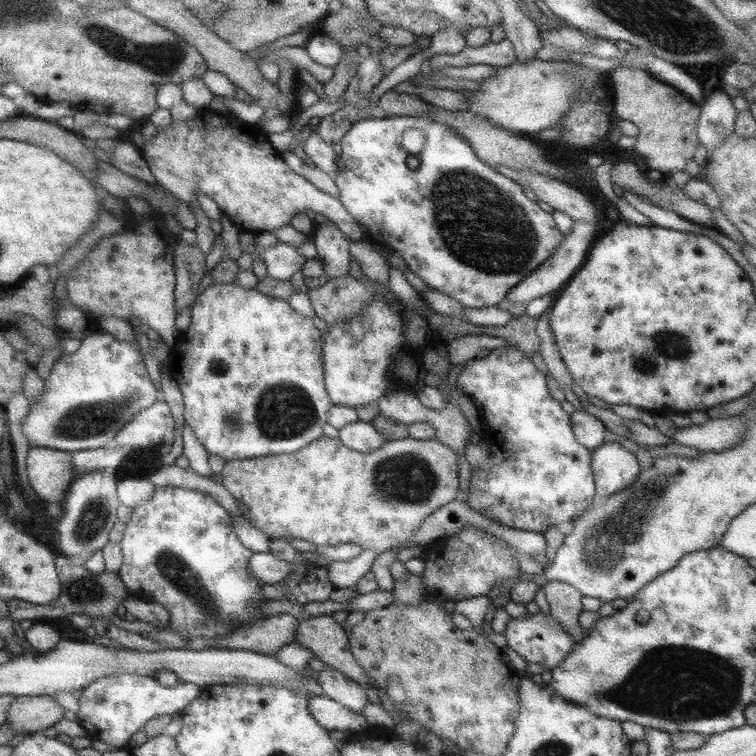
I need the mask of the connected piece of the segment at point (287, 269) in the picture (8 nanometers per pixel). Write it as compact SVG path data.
M254 241L255 254L267 266L267 273L276 280L290 280L308 262L308 257L291 244L278 241L275 246L262 247Z

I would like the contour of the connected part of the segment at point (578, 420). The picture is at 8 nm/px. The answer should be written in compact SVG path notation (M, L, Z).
M586 410L574 411L570 416L572 432L576 440L590 451L605 442L605 424Z

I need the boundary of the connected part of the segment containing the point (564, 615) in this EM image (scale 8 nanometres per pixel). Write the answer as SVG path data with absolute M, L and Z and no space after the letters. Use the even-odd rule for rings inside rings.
M549 581L543 585L541 601L561 622L566 634L574 638L575 643L581 644L586 639L586 632L579 623L582 608L582 592L570 584L559 581Z

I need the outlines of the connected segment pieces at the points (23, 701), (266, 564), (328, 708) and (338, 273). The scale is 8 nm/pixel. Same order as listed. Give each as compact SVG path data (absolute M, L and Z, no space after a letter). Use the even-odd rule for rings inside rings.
M24 695L16 697L7 713L7 721L13 727L16 736L18 732L36 733L54 726L64 718L66 709L52 695Z
M254 552L248 562L248 572L265 585L282 583L290 575L290 569L292 566L284 559L269 552Z
M311 695L309 700L308 712L312 713L316 722L329 732L332 730L348 730L353 734L361 733L370 725L364 715L348 710L326 695Z
M316 224L312 239L329 280L349 274L350 258L353 257L349 251L351 240L336 224Z

